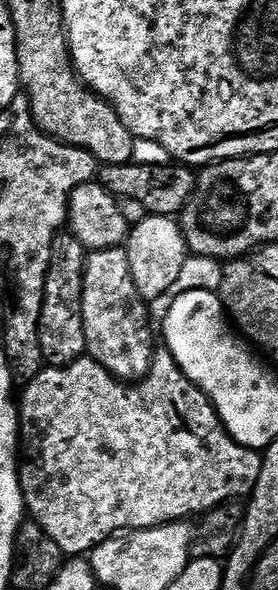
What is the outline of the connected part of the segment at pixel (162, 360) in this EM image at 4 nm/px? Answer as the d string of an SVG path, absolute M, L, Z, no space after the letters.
M166 350L157 351L152 359L152 368L142 380L125 382L117 380L107 372L100 363L91 358L81 358L72 364L63 366L45 366L37 377L34 377L23 389L24 401L19 401L20 434L22 437L22 463L20 464L20 485L24 491L26 512L35 523L39 524L54 542L69 557L76 558L81 554L91 553L103 540L117 534L123 534L137 528L157 528L160 524L174 524L187 521L188 516L203 517L214 508L236 502L236 499L247 498L252 495L254 486L258 482L258 474L262 474L262 456L255 448L242 446L224 428L217 414L215 406L208 400L208 395L178 366L175 358Z

